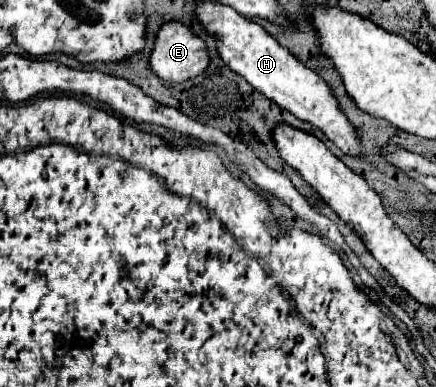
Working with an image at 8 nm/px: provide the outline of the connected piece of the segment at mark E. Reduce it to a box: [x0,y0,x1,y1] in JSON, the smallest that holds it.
[148,21,208,83]

